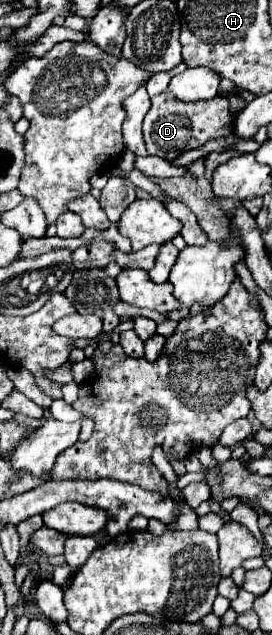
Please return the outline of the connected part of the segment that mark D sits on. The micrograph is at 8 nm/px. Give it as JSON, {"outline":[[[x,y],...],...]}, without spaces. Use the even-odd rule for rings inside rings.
{"outline":[[[169,94],[151,98],[151,110],[143,122],[143,138],[147,152],[165,160],[175,158],[179,152],[203,146],[209,138],[227,136],[233,132],[233,118],[229,116],[229,102],[223,96],[201,102],[179,102]]]}

